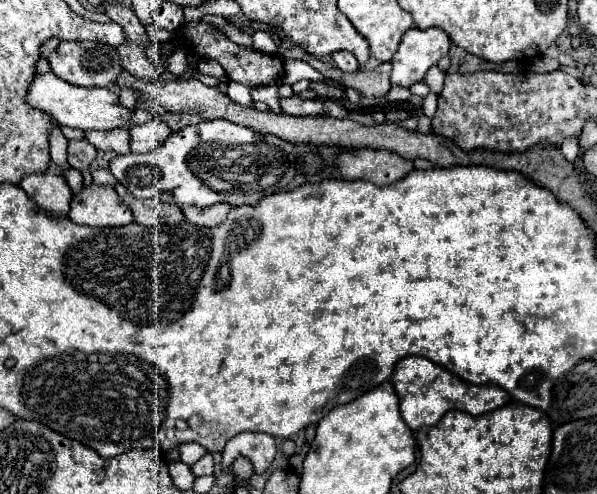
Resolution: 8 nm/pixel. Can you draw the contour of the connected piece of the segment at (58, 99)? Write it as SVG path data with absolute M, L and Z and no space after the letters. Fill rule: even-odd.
M38 74L28 88L26 102L34 108L48 112L58 124L70 126L70 128L80 128L84 132L88 132L88 130L116 130L116 128L130 128L132 126L130 120L132 120L134 110L124 108L120 104L116 90L80 88L80 86L60 80L54 74Z

